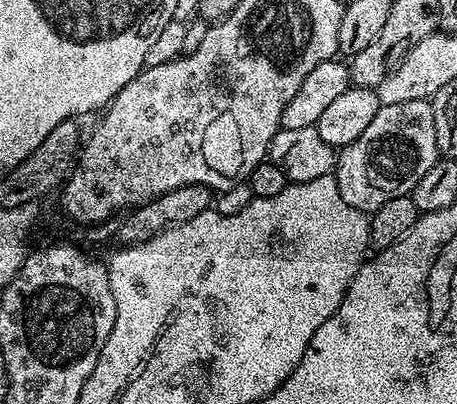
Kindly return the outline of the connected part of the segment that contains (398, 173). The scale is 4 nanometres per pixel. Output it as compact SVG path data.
M394 102L381 104L378 114L374 114L374 122L354 142L339 149L334 175L342 198L358 211L371 214L382 202L411 194L419 179L440 159L431 103Z

